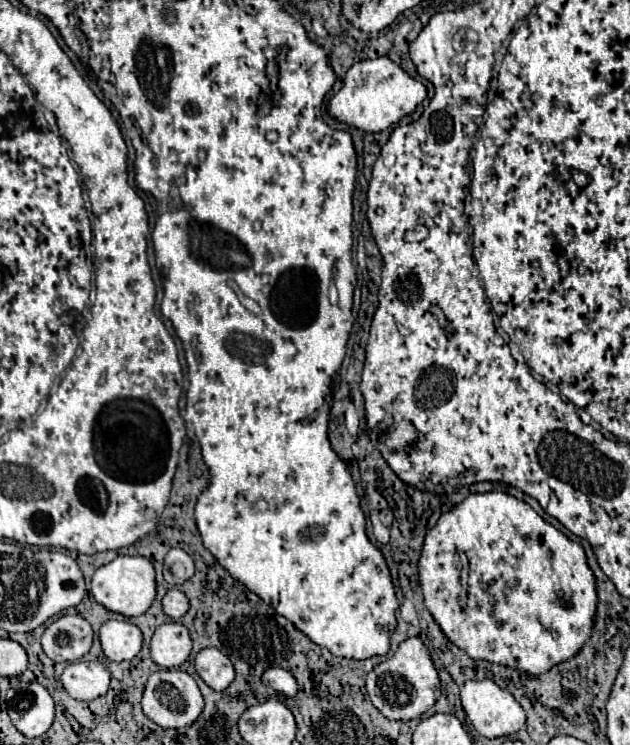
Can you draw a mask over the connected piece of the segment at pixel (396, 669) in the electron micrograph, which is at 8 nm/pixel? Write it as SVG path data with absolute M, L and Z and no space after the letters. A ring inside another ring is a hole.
M410 637L402 641L396 653L376 665L366 677L366 691L370 695L372 705L386 717L394 721L410 721L420 717L426 709L434 705L440 697L440 679L432 665L430 653L422 645L418 637Z

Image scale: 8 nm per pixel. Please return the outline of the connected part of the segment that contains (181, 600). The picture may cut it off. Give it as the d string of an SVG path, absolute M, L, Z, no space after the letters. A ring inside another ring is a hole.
M170 589L162 599L162 611L172 619L180 619L182 615L186 615L188 607L190 603L180 589Z

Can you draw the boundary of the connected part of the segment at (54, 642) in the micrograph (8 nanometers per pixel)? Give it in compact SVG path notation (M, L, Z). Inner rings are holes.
M62 615L46 627L40 643L52 661L76 661L90 651L92 639L94 631L84 617Z

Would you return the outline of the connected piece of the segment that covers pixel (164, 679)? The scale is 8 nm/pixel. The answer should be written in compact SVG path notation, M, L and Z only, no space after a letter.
M160 669L148 677L148 683L142 695L142 711L156 725L164 729L186 727L198 719L198 715L202 713L202 707L204 707L204 701L192 675L178 669Z

